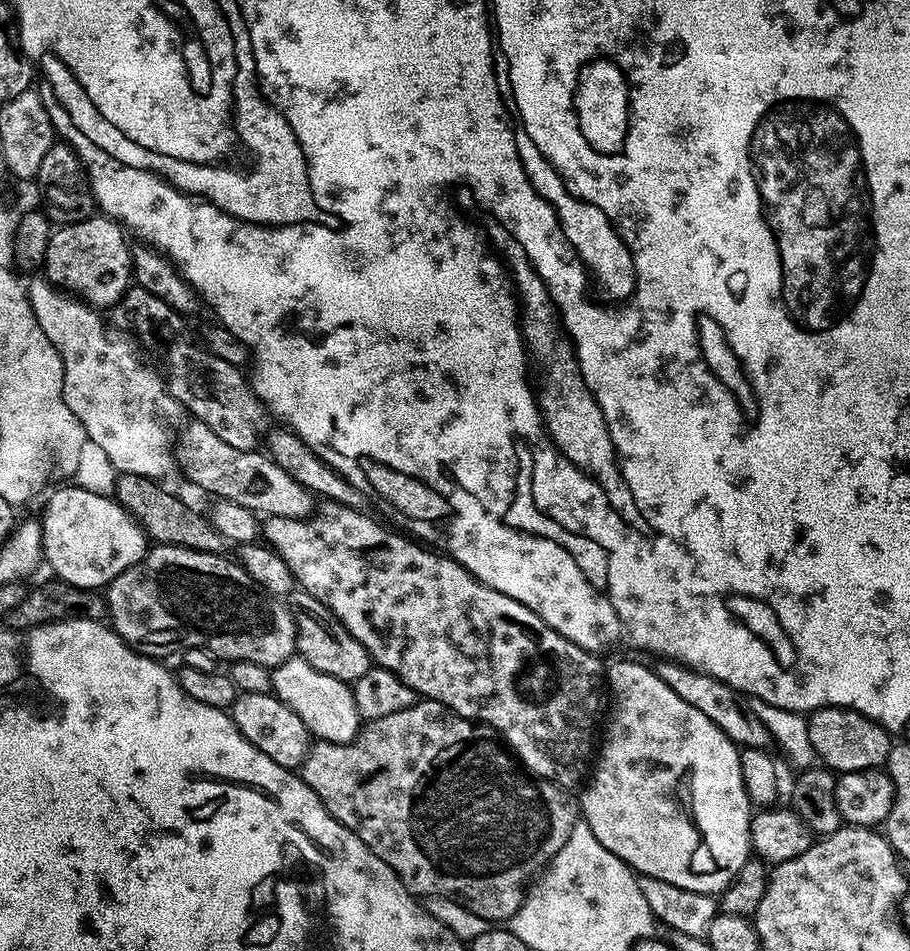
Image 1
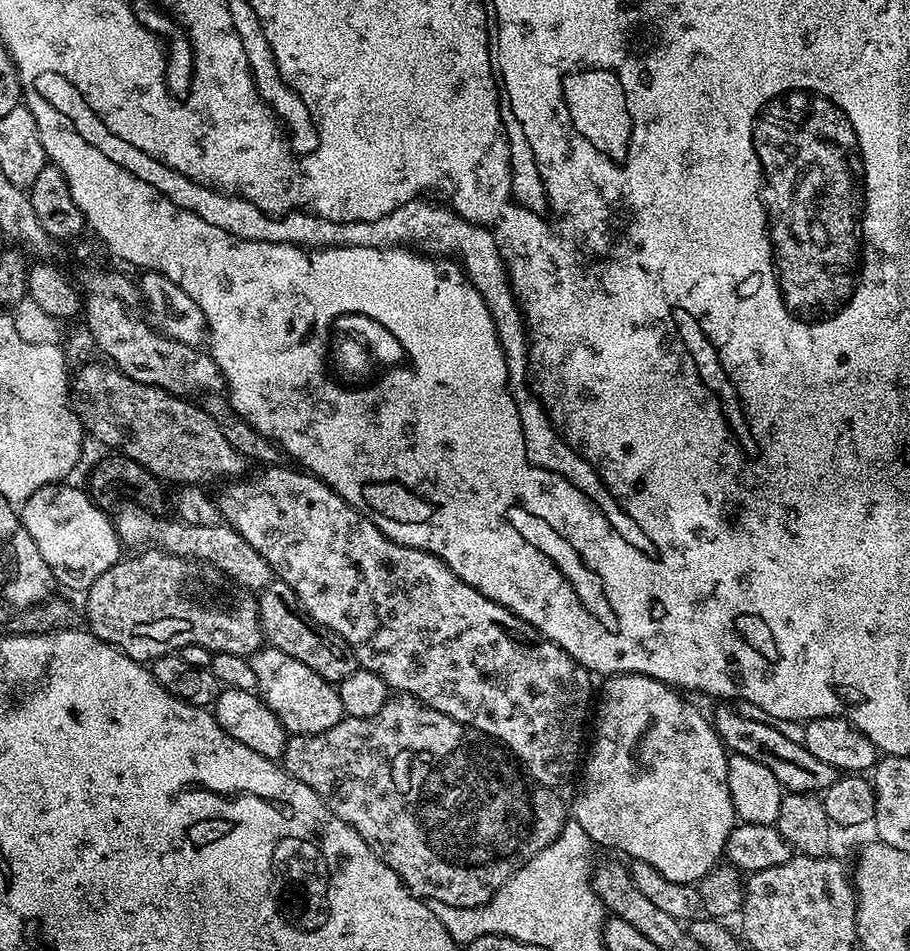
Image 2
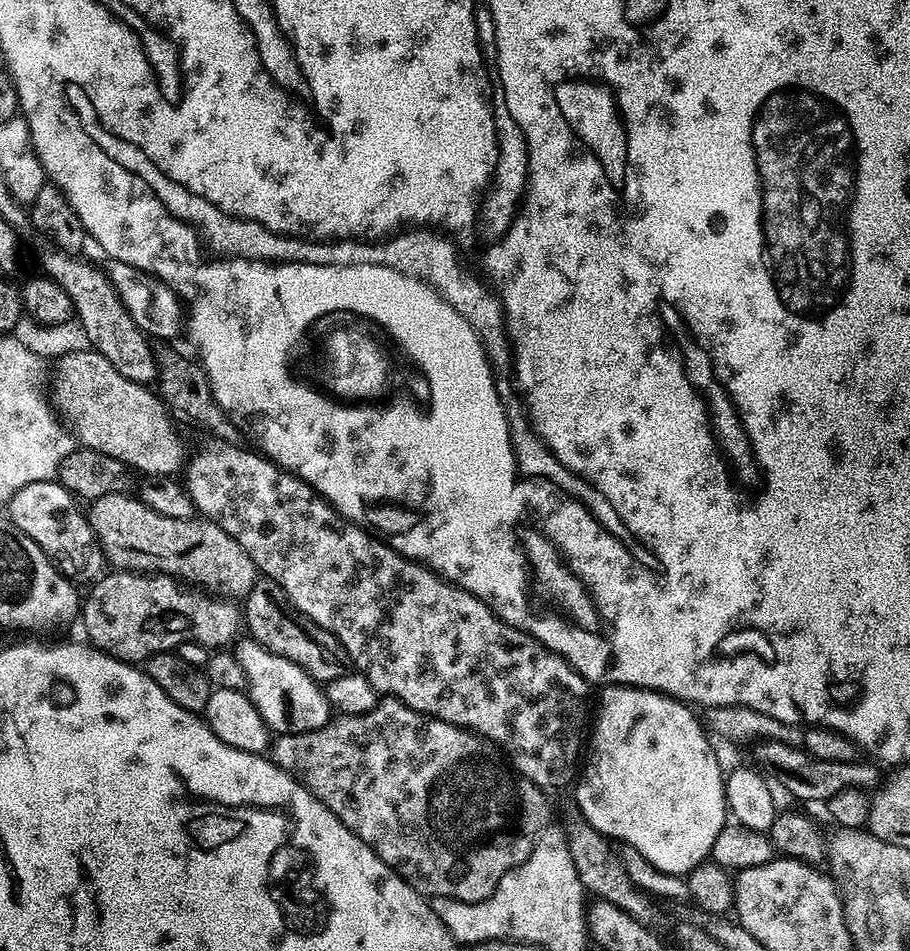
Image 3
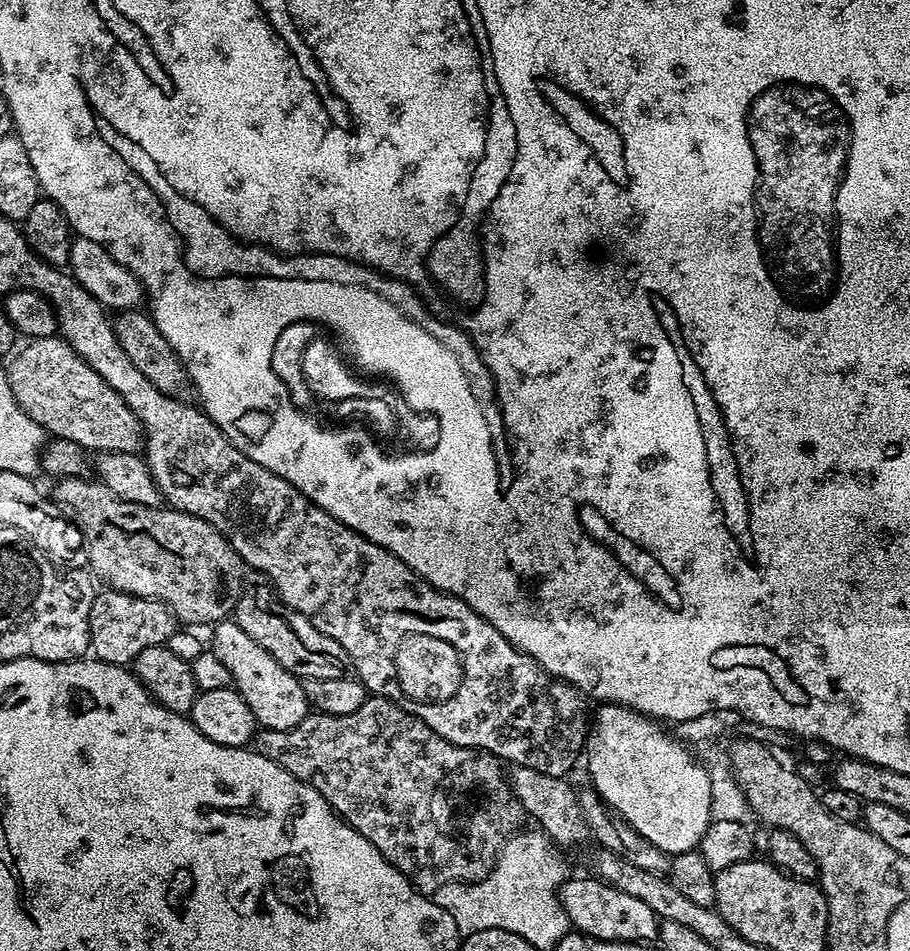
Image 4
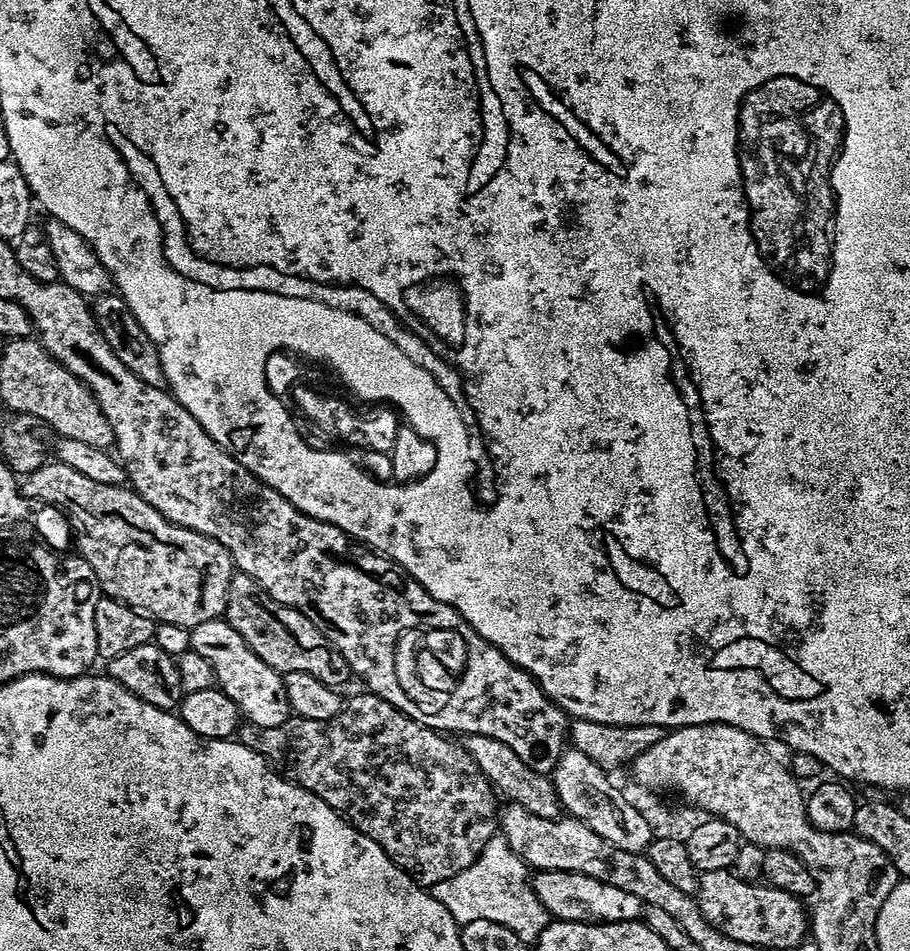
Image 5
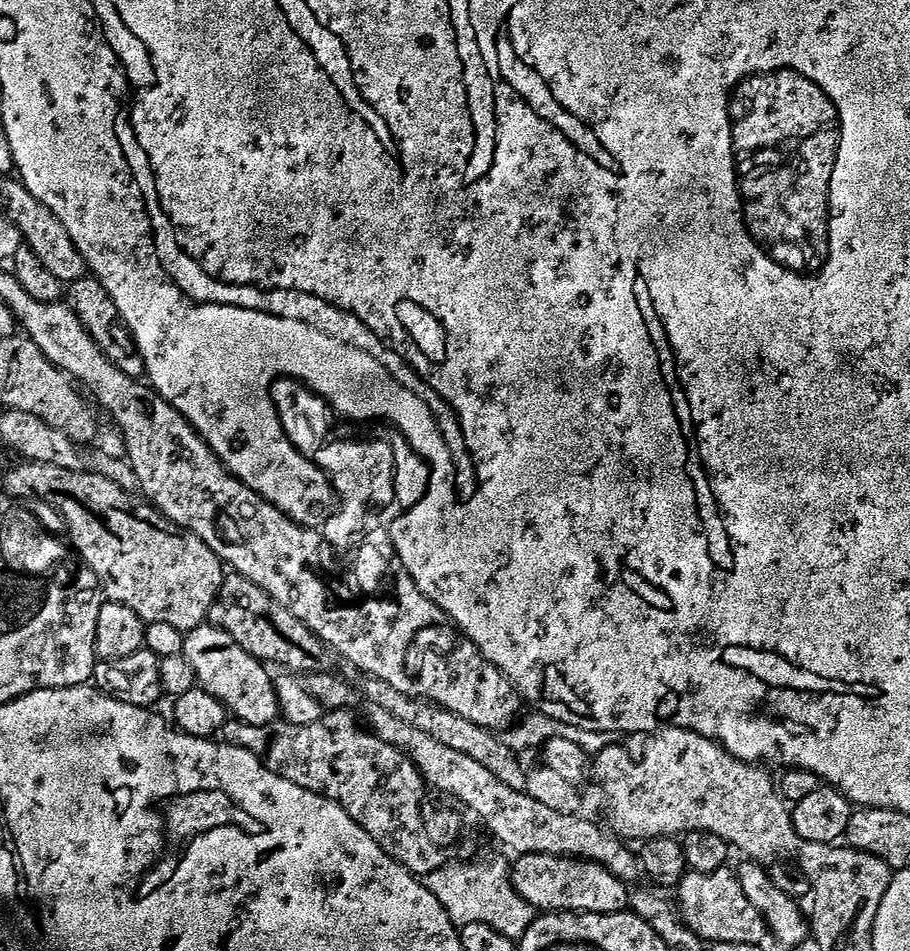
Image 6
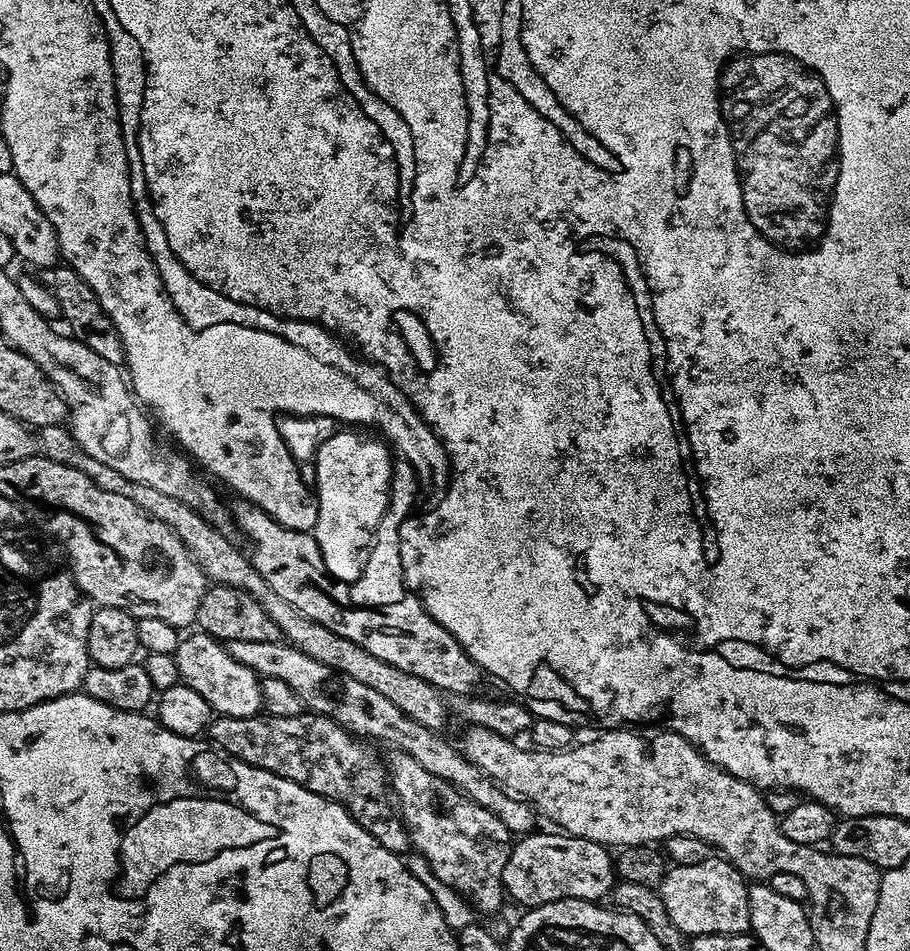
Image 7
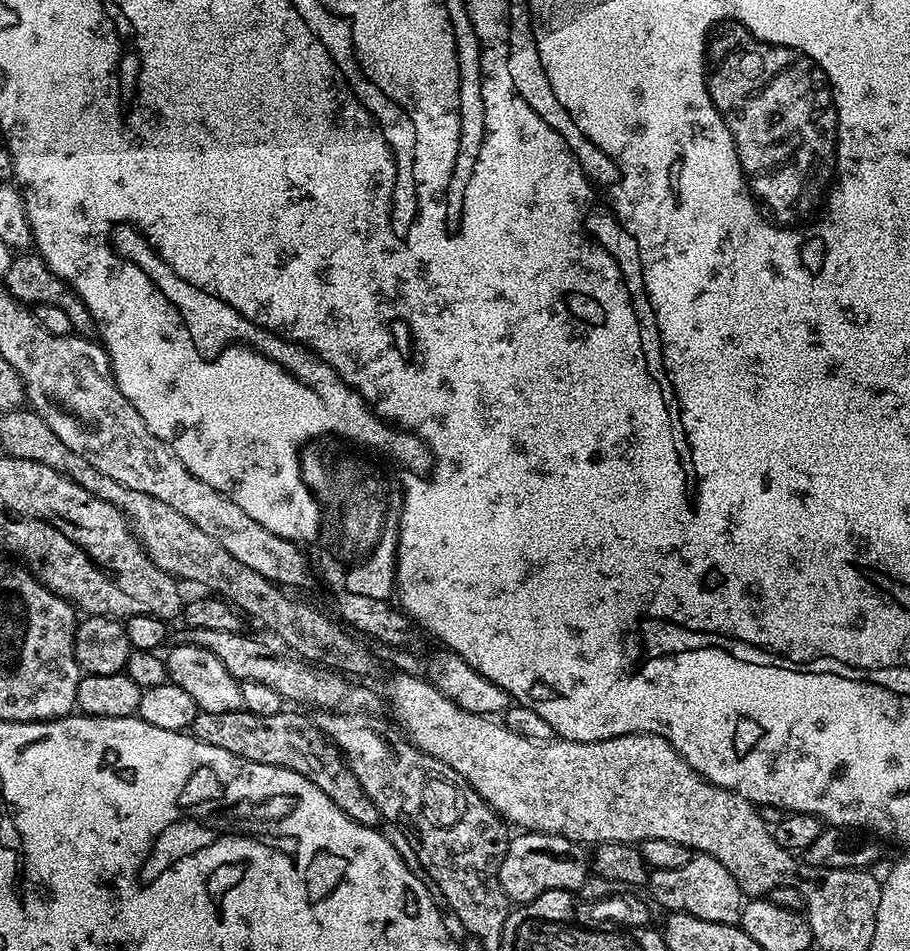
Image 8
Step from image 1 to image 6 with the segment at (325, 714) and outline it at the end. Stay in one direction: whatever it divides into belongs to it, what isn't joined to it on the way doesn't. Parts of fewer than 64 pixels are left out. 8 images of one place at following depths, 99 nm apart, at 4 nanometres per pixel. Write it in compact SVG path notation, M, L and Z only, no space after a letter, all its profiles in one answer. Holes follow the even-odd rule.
M207 622L194 626L184 633L183 653L186 662L190 662L190 670L194 670L197 685L206 690L206 694L218 698L235 719L251 724L265 724L277 719L280 707L274 694L272 676L267 672L269 669L242 650L226 630Z

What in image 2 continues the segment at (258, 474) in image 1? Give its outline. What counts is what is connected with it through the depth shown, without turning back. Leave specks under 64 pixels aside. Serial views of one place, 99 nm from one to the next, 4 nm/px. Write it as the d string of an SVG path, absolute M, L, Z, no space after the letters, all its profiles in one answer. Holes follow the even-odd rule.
M88 362L83 365L84 368L80 373L75 373L74 376L74 392L80 395L80 400L84 403L84 408L88 411L88 420L86 416L86 428L89 433L92 432L108 447L108 450L119 450L123 455L129 456L134 462L138 462L148 472L152 473L157 480L167 482L172 486L182 484L199 484L203 485L204 480L220 480L219 482L227 481L229 478L240 478L245 475L244 464L246 465L245 456L238 450L234 450L234 446L230 446L230 442L226 442L226 438L222 434L222 430L218 426L218 422L214 422L214 418L210 418L210 414L205 412L199 403L193 402L191 399L183 396L176 396L173 392L162 390L158 386L146 386L142 382L134 382L134 378L130 378L126 374L122 374L120 369L113 366L111 363L103 362L104 364L92 364Z

